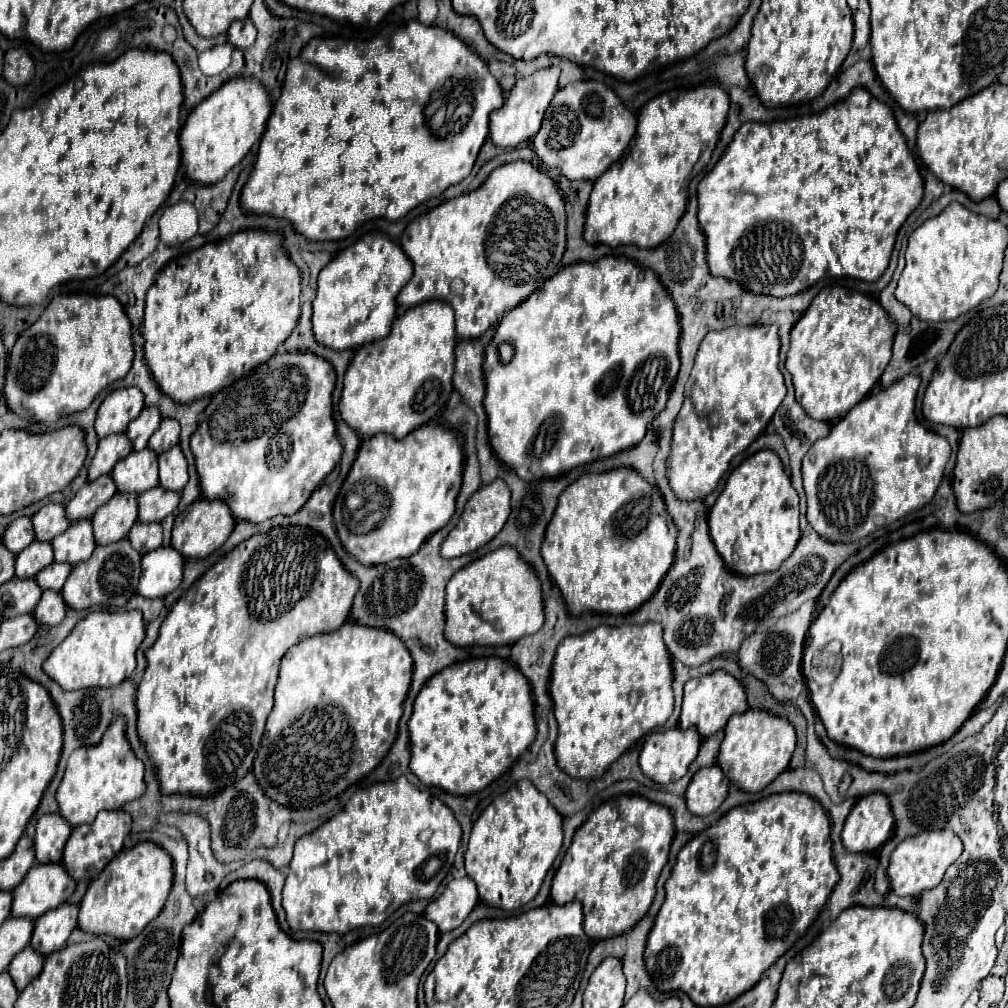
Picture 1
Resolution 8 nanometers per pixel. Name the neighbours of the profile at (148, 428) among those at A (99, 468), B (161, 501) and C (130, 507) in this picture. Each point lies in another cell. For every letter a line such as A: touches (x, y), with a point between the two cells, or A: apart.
A: touches (129, 440)
B: apart
C: apart

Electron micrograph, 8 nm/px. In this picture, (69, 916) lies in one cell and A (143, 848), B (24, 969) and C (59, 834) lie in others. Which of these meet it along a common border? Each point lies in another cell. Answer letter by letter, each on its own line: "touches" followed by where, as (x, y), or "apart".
A: touches (77, 915)
B: touches (36, 950)
C: apart

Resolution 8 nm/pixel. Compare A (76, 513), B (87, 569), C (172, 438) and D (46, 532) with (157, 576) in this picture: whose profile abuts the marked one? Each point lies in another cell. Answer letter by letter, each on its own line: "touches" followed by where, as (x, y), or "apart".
A: apart
B: touches (140, 574)
C: apart
D: apart

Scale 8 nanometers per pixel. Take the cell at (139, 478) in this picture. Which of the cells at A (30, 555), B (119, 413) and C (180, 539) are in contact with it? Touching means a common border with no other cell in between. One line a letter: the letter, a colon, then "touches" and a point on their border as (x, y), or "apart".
A: apart
B: apart
C: apart

